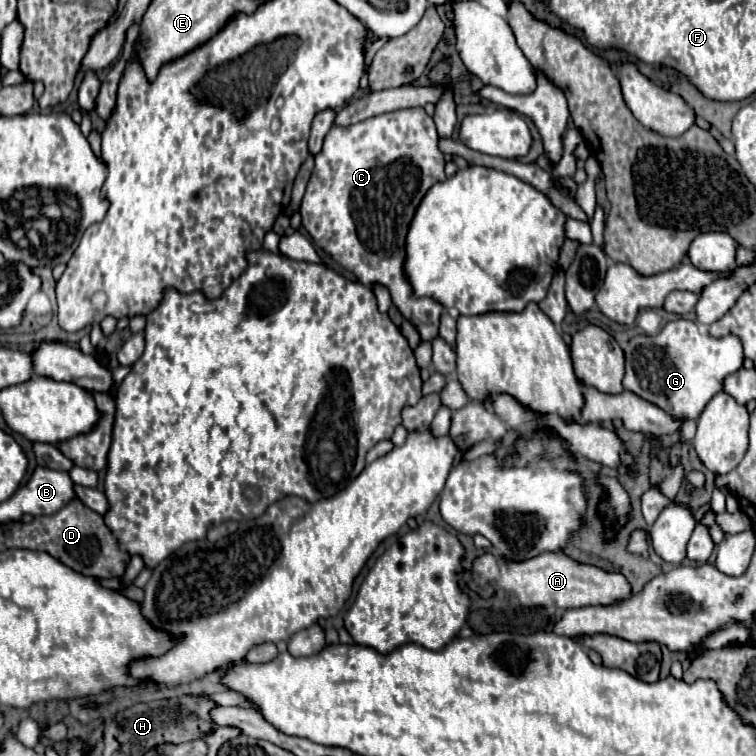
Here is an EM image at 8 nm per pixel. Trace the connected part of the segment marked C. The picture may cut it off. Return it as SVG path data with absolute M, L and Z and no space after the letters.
M424 107L398 109L364 119L356 125L334 125L324 137L322 151L316 155L316 167L300 205L302 225L310 233L314 245L328 253L344 269L352 271L360 283L384 285L390 291L398 311L416 327L422 341L432 341L432 337L438 335L442 305L428 297L414 297L412 287L402 271L406 255L404 245L418 203L434 183L444 179L444 155L438 149L438 133L432 117L424 111Z

